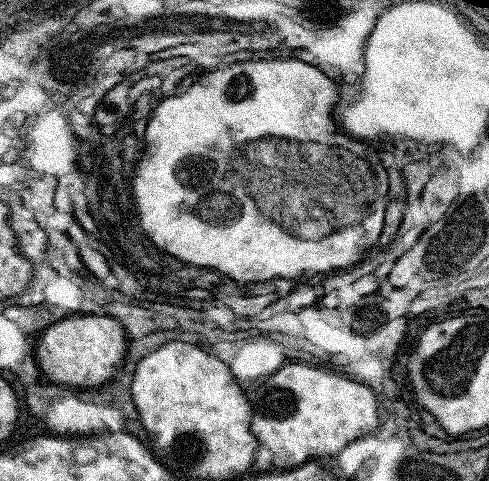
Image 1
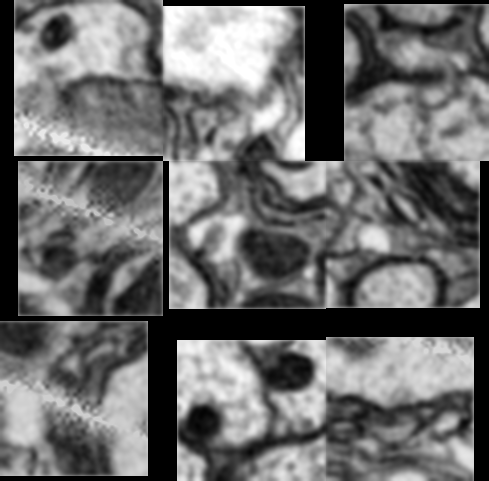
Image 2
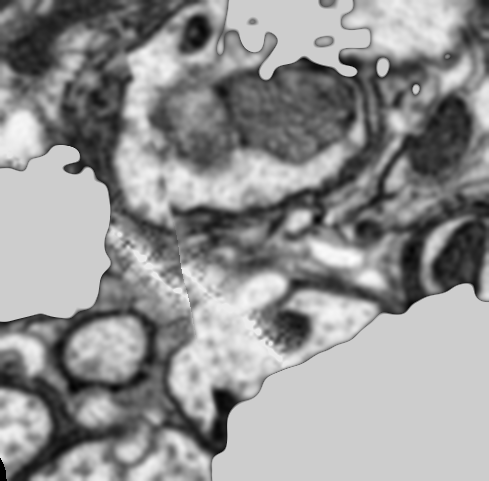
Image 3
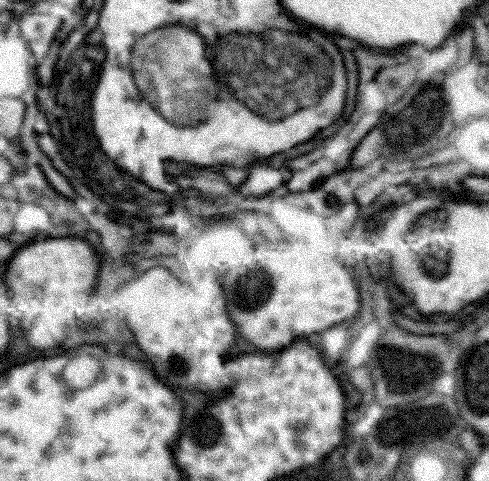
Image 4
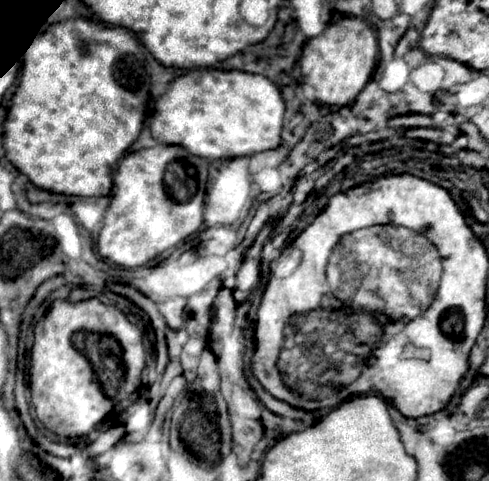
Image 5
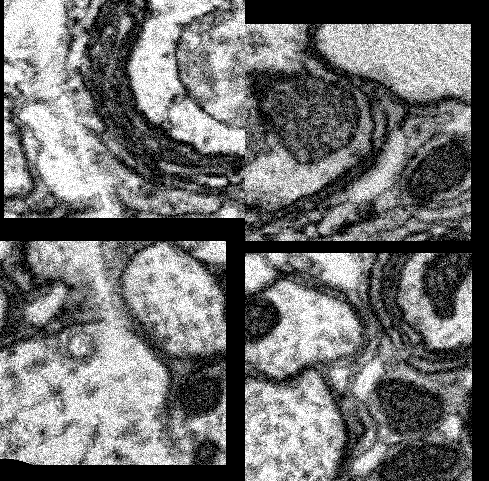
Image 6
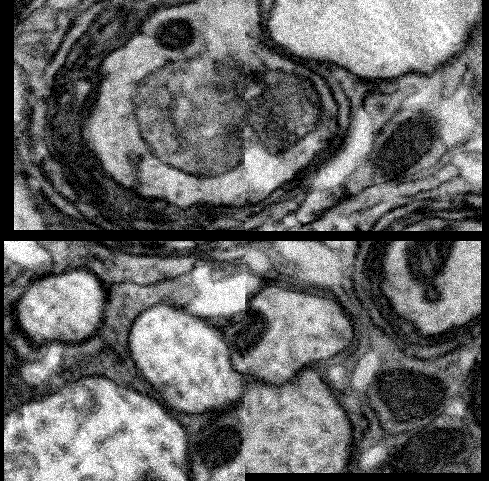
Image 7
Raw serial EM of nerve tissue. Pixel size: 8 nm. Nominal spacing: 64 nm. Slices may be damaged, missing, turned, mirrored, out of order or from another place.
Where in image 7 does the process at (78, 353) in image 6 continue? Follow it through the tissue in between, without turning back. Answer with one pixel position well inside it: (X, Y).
(81, 396)

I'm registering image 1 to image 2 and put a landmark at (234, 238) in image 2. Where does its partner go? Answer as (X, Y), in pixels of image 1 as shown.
(387, 465)

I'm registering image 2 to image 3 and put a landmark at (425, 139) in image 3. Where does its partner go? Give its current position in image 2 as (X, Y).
(106, 169)

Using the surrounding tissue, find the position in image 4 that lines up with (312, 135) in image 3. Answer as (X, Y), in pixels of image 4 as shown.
(289, 100)

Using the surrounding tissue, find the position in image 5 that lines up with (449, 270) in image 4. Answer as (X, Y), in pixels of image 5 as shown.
(70, 349)

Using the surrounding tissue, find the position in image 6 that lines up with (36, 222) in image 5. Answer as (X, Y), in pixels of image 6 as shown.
(377, 414)

